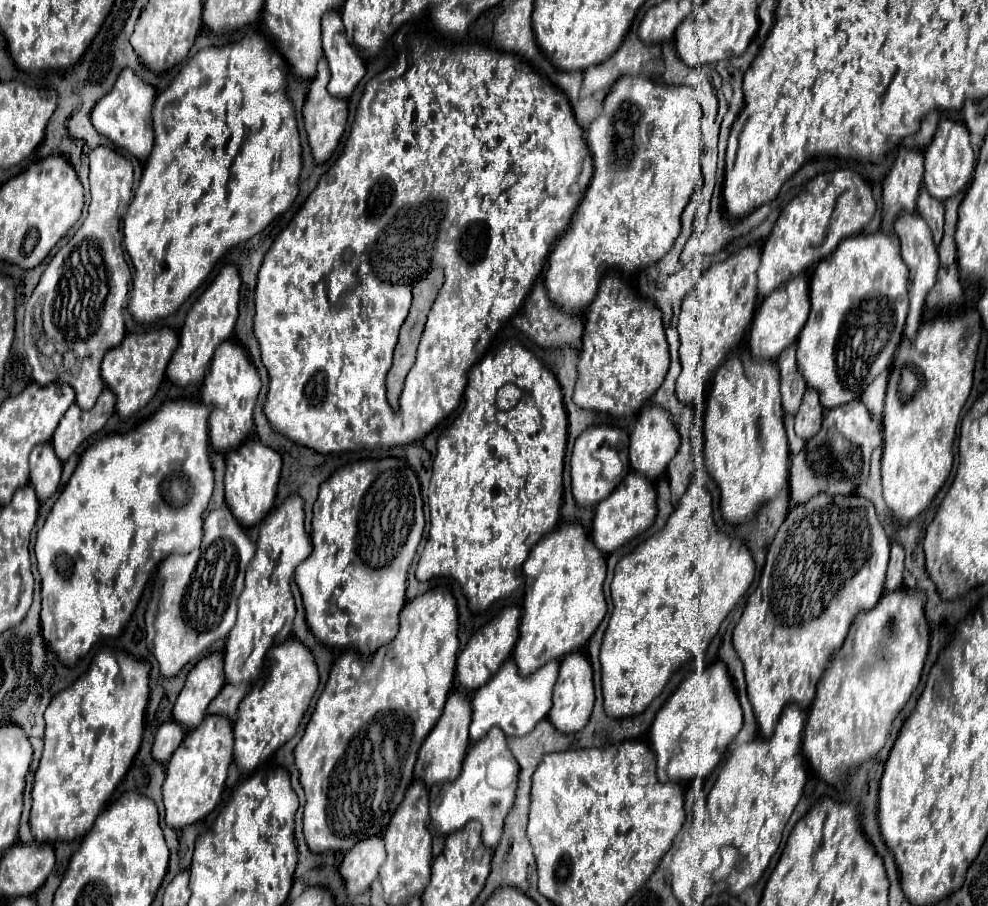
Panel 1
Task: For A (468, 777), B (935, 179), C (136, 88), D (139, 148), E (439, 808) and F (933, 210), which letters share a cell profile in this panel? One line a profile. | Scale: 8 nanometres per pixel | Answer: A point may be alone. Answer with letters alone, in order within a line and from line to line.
A E
B
C D
F

